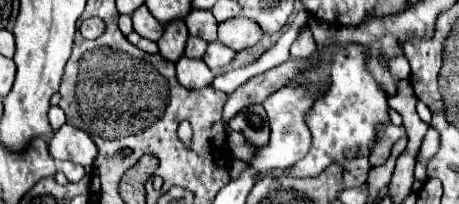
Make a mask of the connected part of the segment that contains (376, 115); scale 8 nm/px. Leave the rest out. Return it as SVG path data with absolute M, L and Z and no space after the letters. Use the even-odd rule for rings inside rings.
M338 46L334 50L334 62L332 62L332 86L326 96L322 96L314 108L308 112L306 122L312 130L312 148L306 158L302 158L294 168L288 170L272 170L262 176L278 176L282 172L292 176L318 176L326 164L340 162L344 164L344 186L354 188L362 186L368 178L370 162L368 154L374 146L374 134L376 126L382 122L388 122L388 102L382 94L382 86L378 86L376 78L366 70L366 54L362 54L362 46ZM354 150L358 152L358 158L346 160L344 152Z

